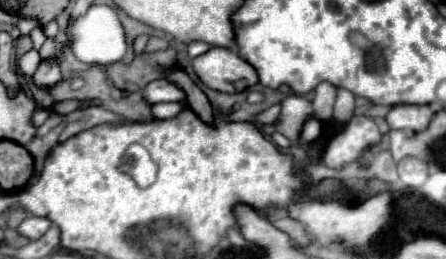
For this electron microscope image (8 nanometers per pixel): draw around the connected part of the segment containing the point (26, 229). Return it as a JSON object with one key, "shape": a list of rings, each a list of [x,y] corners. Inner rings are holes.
{"shape":[[[27,217],[19,227],[17,227],[17,233],[27,237],[27,239],[39,239],[47,229],[51,227],[51,221],[49,219],[43,219],[43,217]]]}

